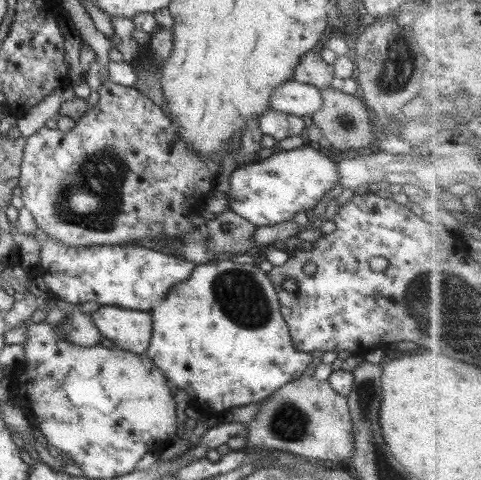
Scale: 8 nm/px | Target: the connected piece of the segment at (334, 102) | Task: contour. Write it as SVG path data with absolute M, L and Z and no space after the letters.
M330 86L321 88L322 97L321 109L315 112L315 115L309 117L308 123L313 123L330 147L335 152L355 152L357 148L367 148L373 142L375 129L372 125L372 117L370 112L354 95L345 95L341 92L333 90Z

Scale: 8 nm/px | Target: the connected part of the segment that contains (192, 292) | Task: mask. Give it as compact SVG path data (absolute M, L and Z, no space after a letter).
M219 260L194 265L189 278L173 284L158 304L149 310L151 338L144 353L165 379L175 384L181 396L212 420L237 406L260 402L275 389L298 380L311 362L311 353L293 348L287 325L279 312L275 289L266 272L256 264Z

